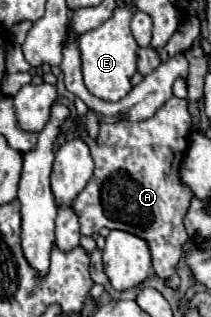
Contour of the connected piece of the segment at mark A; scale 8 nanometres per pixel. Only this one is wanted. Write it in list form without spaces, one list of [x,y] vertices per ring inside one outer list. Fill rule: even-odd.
[[[172,97],[164,107],[156,111],[154,117],[146,121],[118,121],[118,123],[100,123],[98,139],[90,139],[82,129],[82,139],[88,143],[92,159],[94,159],[94,175],[88,185],[74,199],[72,207],[80,217],[82,235],[94,235],[102,227],[130,231],[148,241],[152,251],[152,267],[158,277],[166,279],[172,287],[178,287],[176,265],[182,259],[182,247],[188,241],[188,233],[184,229],[184,215],[190,207],[190,189],[180,179],[180,165],[190,141],[190,125],[192,117],[188,113],[188,101]]]

